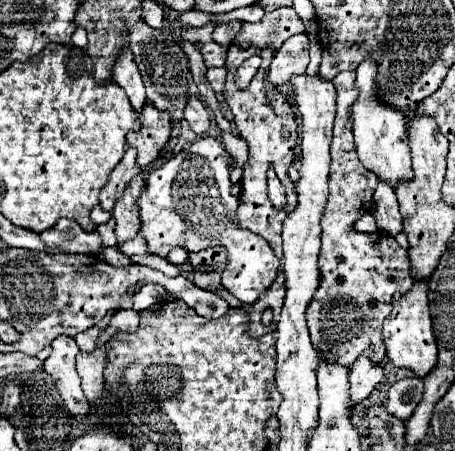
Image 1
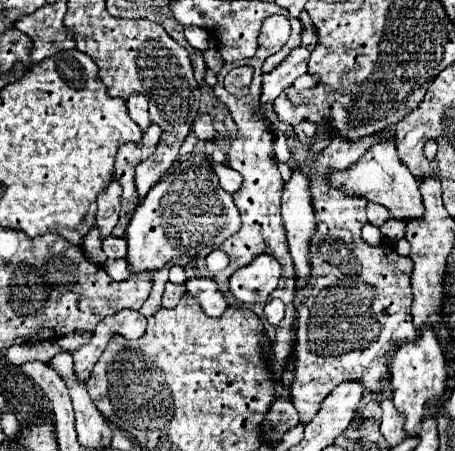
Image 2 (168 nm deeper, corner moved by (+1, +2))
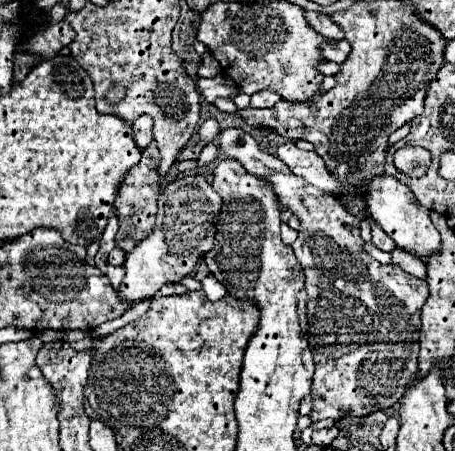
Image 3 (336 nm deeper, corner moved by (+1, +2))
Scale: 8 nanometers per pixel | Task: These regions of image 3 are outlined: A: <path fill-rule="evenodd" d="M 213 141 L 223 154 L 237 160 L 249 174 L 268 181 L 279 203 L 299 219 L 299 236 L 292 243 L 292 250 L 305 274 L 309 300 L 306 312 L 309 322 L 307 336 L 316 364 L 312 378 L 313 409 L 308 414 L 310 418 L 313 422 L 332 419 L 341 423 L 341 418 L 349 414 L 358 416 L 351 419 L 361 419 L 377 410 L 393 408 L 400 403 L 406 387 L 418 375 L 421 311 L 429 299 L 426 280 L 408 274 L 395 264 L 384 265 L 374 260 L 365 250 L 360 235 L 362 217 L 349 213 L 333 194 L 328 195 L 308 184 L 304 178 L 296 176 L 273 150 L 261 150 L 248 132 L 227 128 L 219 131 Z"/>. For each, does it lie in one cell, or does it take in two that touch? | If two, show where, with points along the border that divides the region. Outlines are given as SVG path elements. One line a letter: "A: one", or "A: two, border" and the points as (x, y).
A: one

